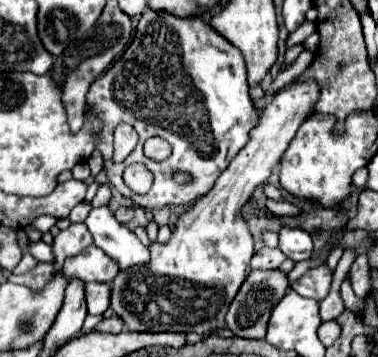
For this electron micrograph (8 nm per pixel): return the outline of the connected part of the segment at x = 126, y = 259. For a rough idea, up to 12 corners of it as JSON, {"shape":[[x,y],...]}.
{"shape":[[108,206],[84,220],[120,270],[144,266],[148,248]]}

